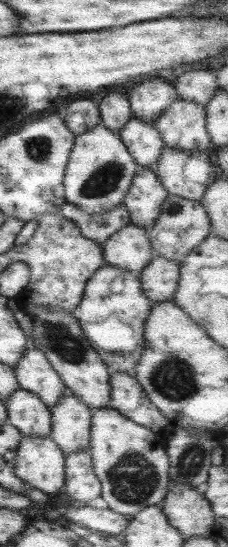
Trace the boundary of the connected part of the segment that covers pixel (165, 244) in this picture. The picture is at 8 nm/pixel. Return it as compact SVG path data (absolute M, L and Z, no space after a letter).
M168 194L162 203L157 221L148 229L149 241L155 254L180 263L183 257L210 235L210 227L211 220L201 201Z

